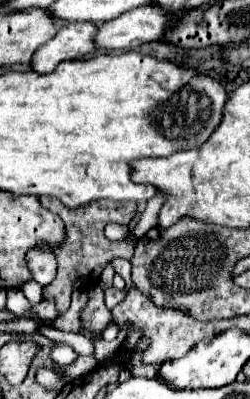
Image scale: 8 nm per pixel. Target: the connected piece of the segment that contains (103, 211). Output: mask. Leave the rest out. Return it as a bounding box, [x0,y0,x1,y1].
[38,197,138,315]

